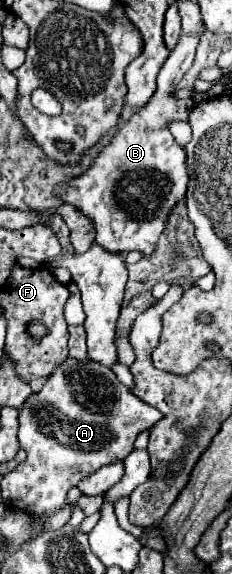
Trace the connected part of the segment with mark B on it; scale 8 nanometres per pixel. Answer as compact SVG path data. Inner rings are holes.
M180 35L176 47L158 73L156 95L148 101L140 113L134 113L112 137L112 141L102 147L94 163L84 175L60 183L54 195L72 207L76 207L86 219L92 221L96 237L94 243L110 253L140 251L150 257L154 253L160 233L166 229L170 211L186 195L188 173L186 173L186 153L174 141L172 133L166 129L168 121L188 121L190 103L172 97L172 91L190 69L196 53L198 37Z

